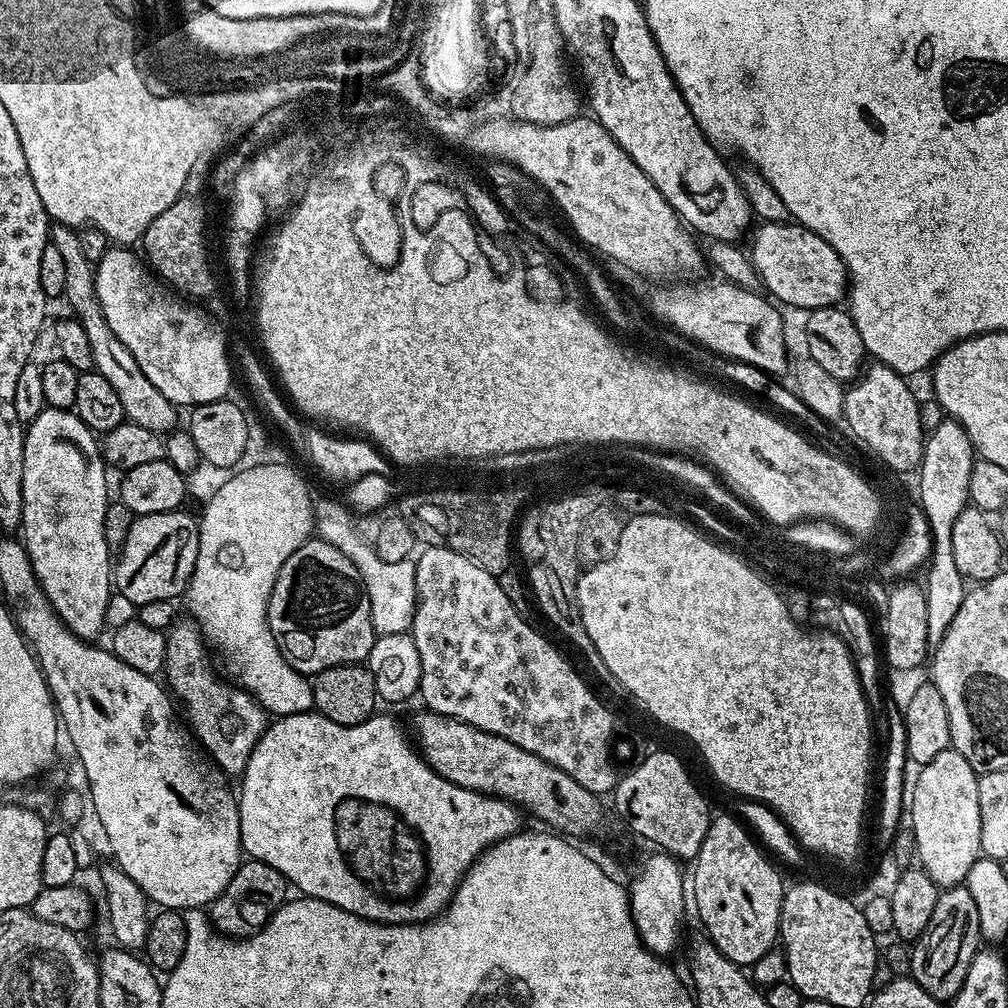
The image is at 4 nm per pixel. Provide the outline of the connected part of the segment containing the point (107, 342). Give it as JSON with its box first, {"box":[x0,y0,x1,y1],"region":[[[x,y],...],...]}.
{"box":[50,223,177,434],"region":[[[53,223],[50,228],[50,243],[60,251],[66,262],[64,296],[72,303],[72,308],[77,313],[72,312],[86,330],[86,337],[90,340],[90,350],[93,351],[95,371],[101,372],[106,378],[106,382],[110,382],[110,386],[114,386],[115,392],[118,393],[118,402],[122,402],[122,410],[131,423],[157,434],[171,433],[177,427],[177,405],[168,401],[166,394],[162,394],[158,390],[158,386],[154,386],[154,382],[150,382],[150,378],[146,378],[146,374],[142,374],[142,366],[138,366],[138,362],[134,362],[134,354],[130,354],[130,350],[126,350],[126,346],[122,346],[122,342],[118,342],[110,330],[96,297],[94,264],[93,261],[86,258],[86,254],[82,254],[79,231],[67,224]]]}

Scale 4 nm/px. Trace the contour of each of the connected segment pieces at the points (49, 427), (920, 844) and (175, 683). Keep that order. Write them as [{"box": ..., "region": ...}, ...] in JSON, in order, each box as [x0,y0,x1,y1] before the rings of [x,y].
[{"box":[22,406,114,642],"region":[[[45,406],[38,414],[38,418],[30,422],[30,425],[24,433],[24,518],[22,522],[22,533],[24,532],[26,536],[24,540],[28,550],[28,557],[32,563],[32,573],[38,578],[38,582],[48,599],[48,605],[56,611],[57,618],[76,635],[78,640],[85,642],[99,641],[99,636],[103,632],[106,632],[107,602],[114,593],[114,564],[111,559],[108,561],[110,549],[106,542],[106,534],[104,533],[106,510],[110,503],[110,497],[108,497],[108,480],[104,477],[104,468],[106,469],[106,461],[102,455],[102,448],[98,443],[97,437],[91,428],[88,428],[82,423],[75,411],[66,408],[49,408]]]},{"box":[912,747,982,889],"region":[[[953,747],[942,750],[929,764],[923,765],[914,788],[912,816],[915,859],[919,867],[941,889],[963,885],[970,874],[970,866],[981,859],[980,835],[982,822],[978,814],[979,775],[970,762]]]},{"box":[167,626,270,778],"region":[[[180,626],[173,627],[170,632],[171,647],[180,656],[184,656],[184,664],[180,664],[172,673],[167,673],[167,683],[176,690],[175,695],[184,699],[188,707],[188,716],[192,719],[191,731],[197,741],[206,749],[209,756],[219,765],[221,772],[236,778],[243,773],[246,762],[256,745],[254,734],[259,734],[270,723],[269,713],[255,698],[243,688],[223,684],[212,673],[208,660],[204,657],[205,645],[195,631],[183,632]]]}]

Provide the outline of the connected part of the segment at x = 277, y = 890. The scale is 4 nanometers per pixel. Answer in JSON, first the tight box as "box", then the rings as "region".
{"box":[210,858,290,938],"region":[[[248,858],[241,863],[227,890],[210,906],[210,919],[225,936],[247,938],[259,932],[289,896],[290,885],[281,872],[266,862]]]}

